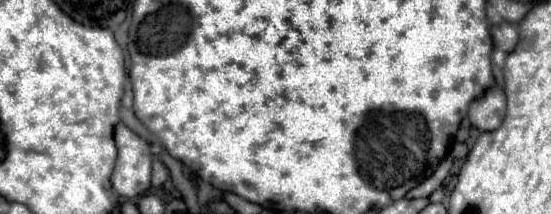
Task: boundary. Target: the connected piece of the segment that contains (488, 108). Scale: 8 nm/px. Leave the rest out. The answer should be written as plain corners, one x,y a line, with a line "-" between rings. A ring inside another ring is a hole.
501,87
489,89
481,99
473,101
469,109
469,121
477,131
495,131
501,127
505,115
505,93

